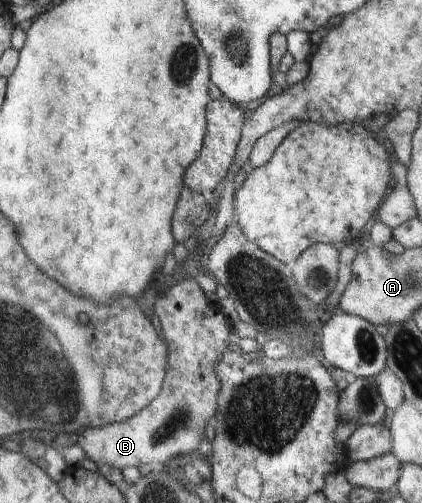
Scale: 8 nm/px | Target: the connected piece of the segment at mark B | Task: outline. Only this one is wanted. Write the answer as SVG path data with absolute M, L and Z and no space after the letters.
M182 280L164 295L154 302L155 314L162 325L162 336L169 344L168 370L165 373L162 390L158 398L154 398L142 412L131 416L130 420L121 423L112 423L108 426L86 428L81 430L77 444L82 447L86 456L94 464L108 464L118 468L123 474L125 482L138 482L141 474L138 466L142 464L154 464L162 467L168 460L180 454L190 454L200 446L205 437L204 428L208 420L216 414L218 408L218 390L220 380L216 376L214 366L227 351L229 345L228 336L232 329L232 322L221 311L218 303L211 303L196 280Z

